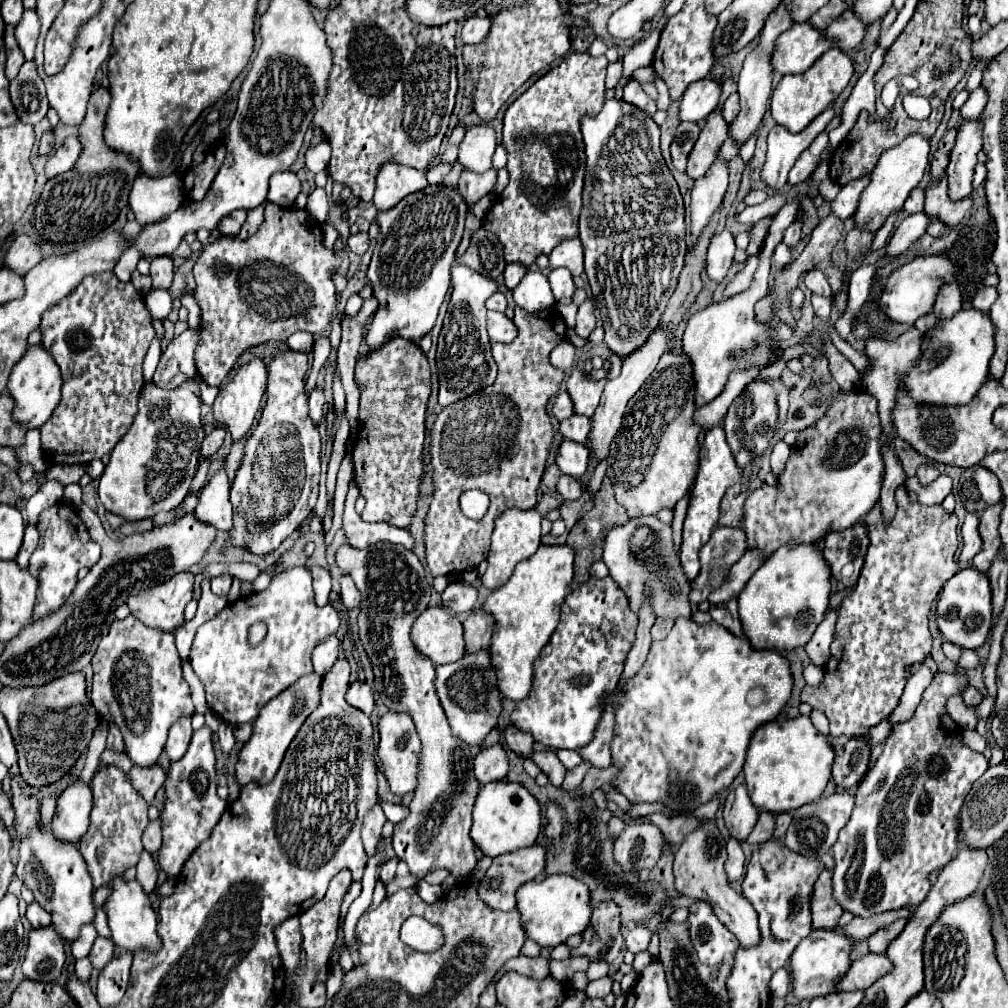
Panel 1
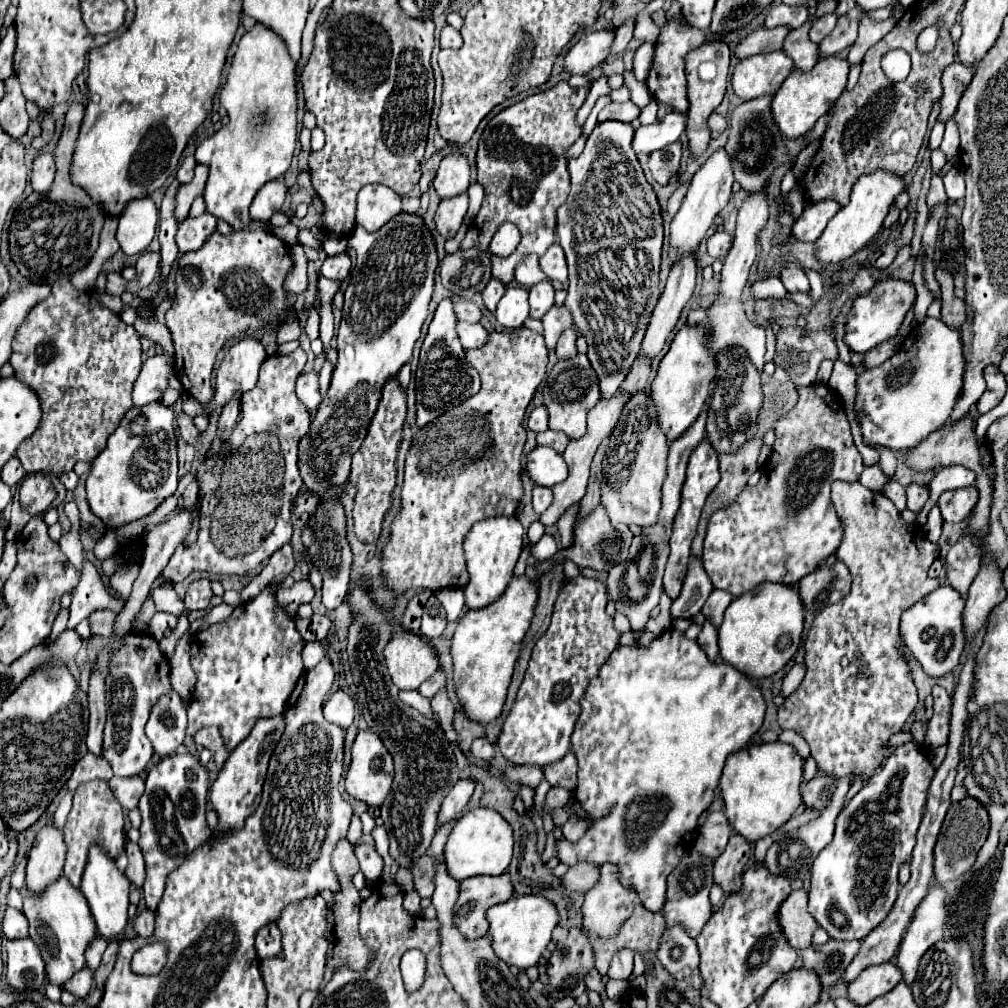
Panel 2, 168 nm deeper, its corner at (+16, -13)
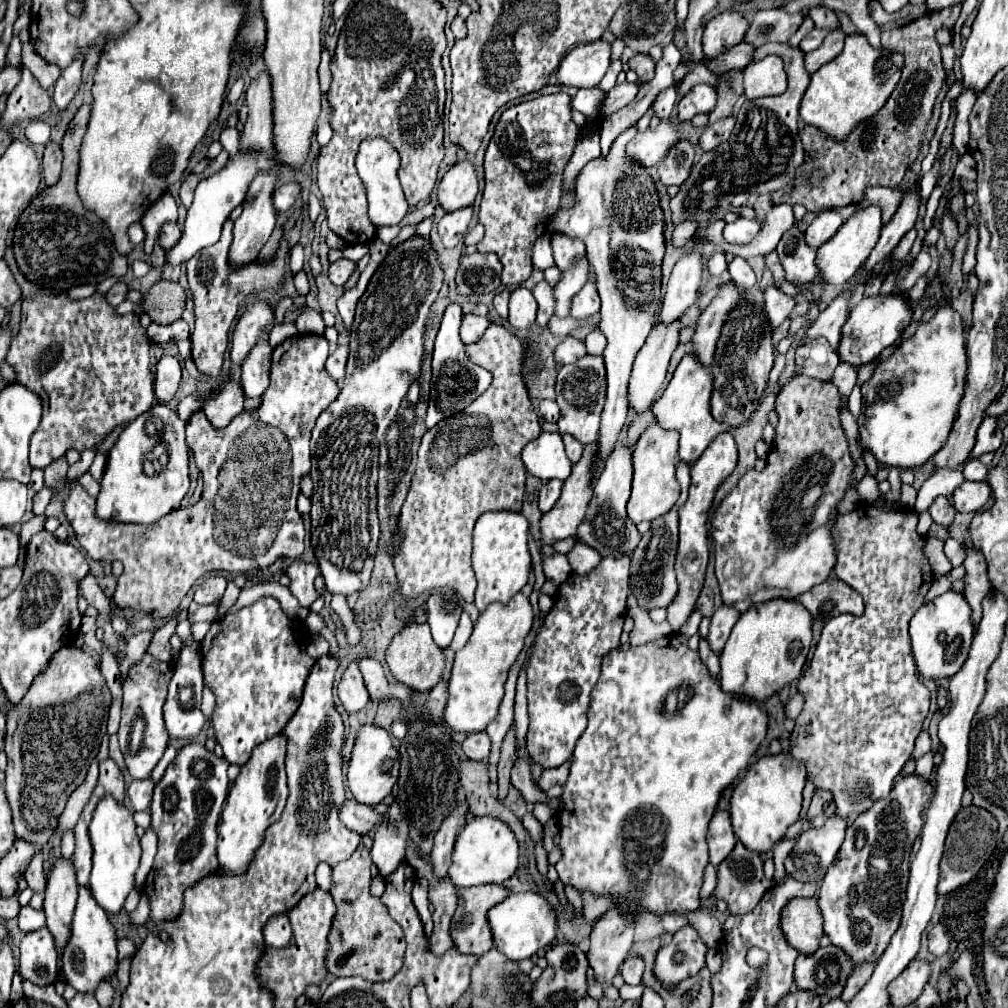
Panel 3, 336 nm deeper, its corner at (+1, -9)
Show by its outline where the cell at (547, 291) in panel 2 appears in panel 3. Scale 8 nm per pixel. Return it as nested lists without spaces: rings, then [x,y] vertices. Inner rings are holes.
[[[545,280],[539,282],[533,288],[533,296],[535,296],[537,304],[539,304],[537,324],[539,326],[545,326],[549,322],[549,318],[555,314],[555,294],[553,294],[553,286],[549,286]]]

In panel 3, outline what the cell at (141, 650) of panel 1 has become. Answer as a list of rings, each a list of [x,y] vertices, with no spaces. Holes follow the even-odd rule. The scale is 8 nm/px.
[[[149,652],[143,654],[143,658],[131,668],[129,678],[123,682],[123,718],[121,728],[117,732],[119,746],[125,756],[127,770],[133,778],[149,778],[151,770],[161,760],[169,736],[163,724],[163,704],[167,696],[167,684],[173,674],[171,662],[157,662]]]

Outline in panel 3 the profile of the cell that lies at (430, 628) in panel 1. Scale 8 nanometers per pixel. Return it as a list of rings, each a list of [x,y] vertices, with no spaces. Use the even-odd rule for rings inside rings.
[[[409,624],[393,638],[391,646],[387,648],[387,664],[399,682],[411,686],[417,692],[429,692],[445,670],[445,650],[433,642],[427,624]]]

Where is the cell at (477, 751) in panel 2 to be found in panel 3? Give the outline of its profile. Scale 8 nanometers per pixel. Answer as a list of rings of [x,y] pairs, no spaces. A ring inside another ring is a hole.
[[[475,732],[469,734],[467,740],[463,742],[463,752],[471,758],[471,760],[487,760],[491,756],[491,740],[487,738],[485,732]]]

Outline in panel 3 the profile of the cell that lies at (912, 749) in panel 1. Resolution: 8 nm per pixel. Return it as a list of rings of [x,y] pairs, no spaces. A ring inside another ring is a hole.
[[[917,774],[901,776],[895,780],[895,786],[883,802],[875,802],[867,814],[859,814],[855,822],[847,828],[845,842],[837,854],[837,860],[829,866],[821,890],[819,890],[819,910],[825,918],[825,934],[831,938],[831,944],[841,946],[855,964],[865,962],[865,960],[879,960],[883,950],[887,948],[887,942],[895,934],[901,922],[903,914],[903,898],[905,898],[905,888],[909,880],[909,854],[911,846],[917,840],[917,836],[923,830],[923,810],[931,802],[931,782],[919,778]],[[871,858],[887,858],[889,860],[889,870],[881,872],[871,866]]]

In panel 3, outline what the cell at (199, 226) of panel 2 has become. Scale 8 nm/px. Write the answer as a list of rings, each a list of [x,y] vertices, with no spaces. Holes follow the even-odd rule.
[[[237,152],[237,156],[233,160],[229,160],[223,170],[219,170],[217,174],[199,182],[199,186],[195,190],[195,200],[193,200],[191,208],[187,210],[187,220],[185,220],[181,240],[167,252],[167,260],[171,264],[181,264],[181,262],[189,260],[193,254],[197,254],[199,250],[215,244],[221,236],[223,222],[229,218],[231,210],[243,202],[247,186],[251,184],[255,174],[259,170],[265,170],[265,168],[271,168],[271,166],[273,164],[267,162],[267,158],[261,156],[261,154],[241,154],[241,152]]]

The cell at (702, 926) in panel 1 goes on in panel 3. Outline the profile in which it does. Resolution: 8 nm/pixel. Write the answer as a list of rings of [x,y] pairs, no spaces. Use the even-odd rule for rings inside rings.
[[[683,926],[673,934],[673,940],[663,946],[655,960],[655,974],[667,986],[695,976],[705,966],[707,946],[691,926]]]

